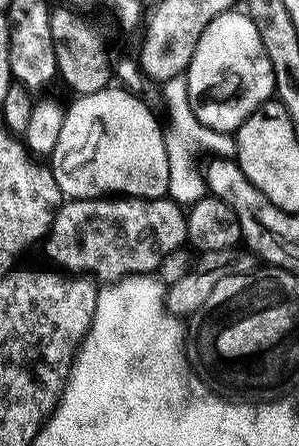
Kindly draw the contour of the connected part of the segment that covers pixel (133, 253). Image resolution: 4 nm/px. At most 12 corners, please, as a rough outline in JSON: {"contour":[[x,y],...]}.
{"contour":[[169,196],[65,200],[57,266],[155,274],[187,240]]}

